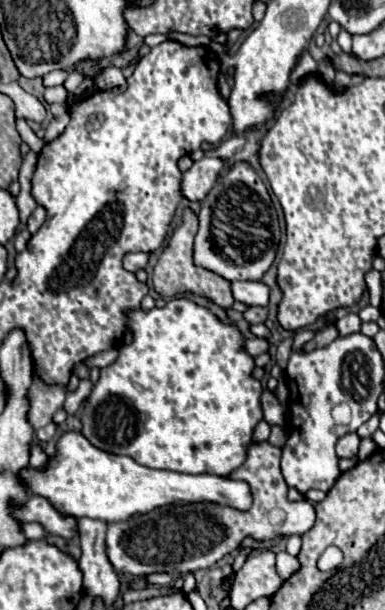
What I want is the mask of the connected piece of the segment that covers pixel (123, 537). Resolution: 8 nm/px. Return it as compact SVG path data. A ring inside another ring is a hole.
M253 442L247 452L245 464L231 472L233 480L245 480L253 492L249 512L233 512L233 508L217 508L217 504L171 504L155 508L145 516L109 524L105 546L113 568L119 574L145 576L153 572L189 574L201 568L211 568L225 554L239 548L245 538L273 540L277 536L291 536L307 532L315 522L315 510L309 502L291 502L287 498L289 486L279 468L281 448L269 442ZM201 520L201 522L199 522Z

